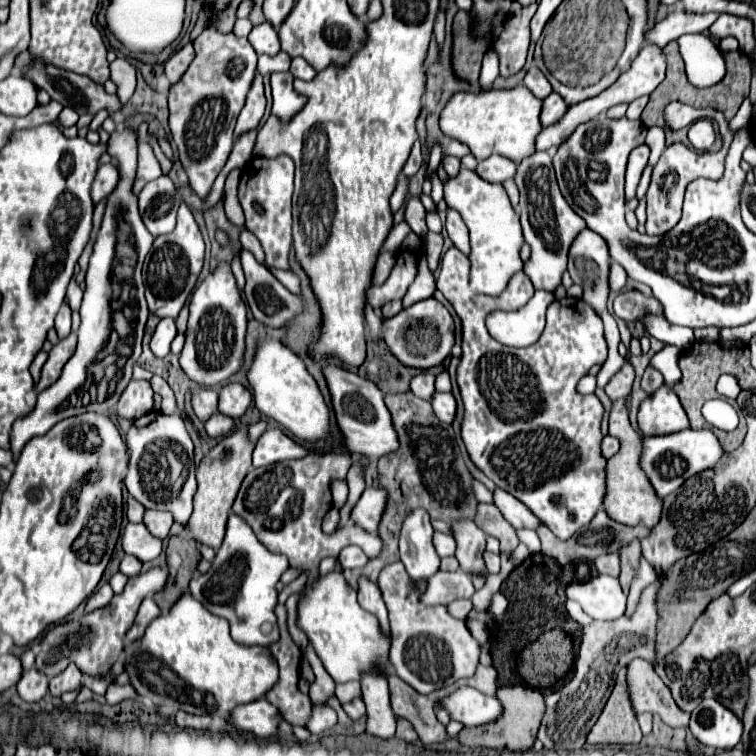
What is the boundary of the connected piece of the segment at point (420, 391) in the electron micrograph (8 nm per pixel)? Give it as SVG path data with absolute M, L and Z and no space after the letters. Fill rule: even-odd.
M424 371L424 373L416 375L416 377L410 381L410 389L412 389L412 393L414 393L416 397L422 397L422 399L430 401L430 397L436 393L434 381L436 381L436 377L430 375L428 371Z

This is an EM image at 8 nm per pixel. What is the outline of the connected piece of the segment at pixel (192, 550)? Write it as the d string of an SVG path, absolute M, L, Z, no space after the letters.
M174 535L168 541L166 557L168 557L170 581L168 581L164 591L154 595L154 601L158 603L162 613L168 613L174 607L174 603L178 601L178 597L182 597L188 591L188 583L190 583L190 579L194 577L194 573L198 569L202 553L186 537Z

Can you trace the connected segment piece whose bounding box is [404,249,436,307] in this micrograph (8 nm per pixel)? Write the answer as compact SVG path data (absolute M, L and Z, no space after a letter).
M420 249L418 251L418 277L414 279L414 283L410 285L410 289L406 291L406 297L404 297L404 307L410 307L422 299L428 299L432 297L436 291L436 277L434 273L430 271L428 267L428 261L426 261L426 251Z

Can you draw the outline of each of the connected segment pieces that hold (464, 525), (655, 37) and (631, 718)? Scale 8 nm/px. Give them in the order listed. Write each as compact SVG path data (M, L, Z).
M458 521L454 523L454 539L458 543L456 559L460 569L470 575L486 575L486 533L482 533L482 529L472 521Z
M684 9L672 11L664 21L656 23L652 31L646 33L646 39L656 45L668 45L684 33L706 33L708 27L718 19L718 13L684 13Z
M622 669L600 719L588 733L588 743L640 743L640 739L642 731L628 701L626 669Z

